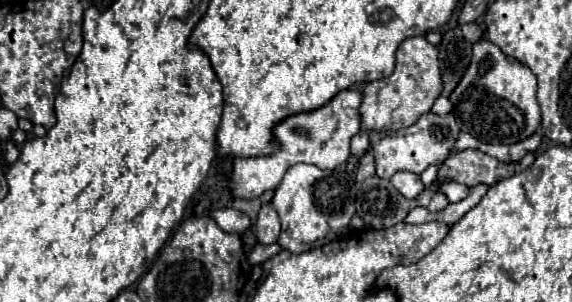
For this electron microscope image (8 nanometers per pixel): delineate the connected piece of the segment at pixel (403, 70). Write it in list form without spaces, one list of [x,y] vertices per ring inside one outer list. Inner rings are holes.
[[[408,37],[400,43],[396,55],[396,69],[390,77],[380,81],[368,81],[362,87],[360,103],[360,127],[364,131],[398,131],[410,127],[420,115],[432,109],[432,103],[442,93],[442,77],[438,63],[438,49],[424,37]]]

